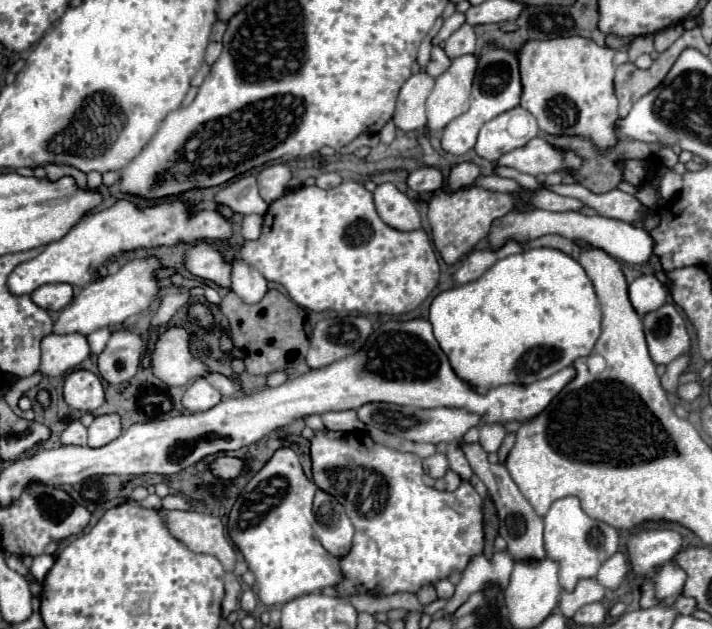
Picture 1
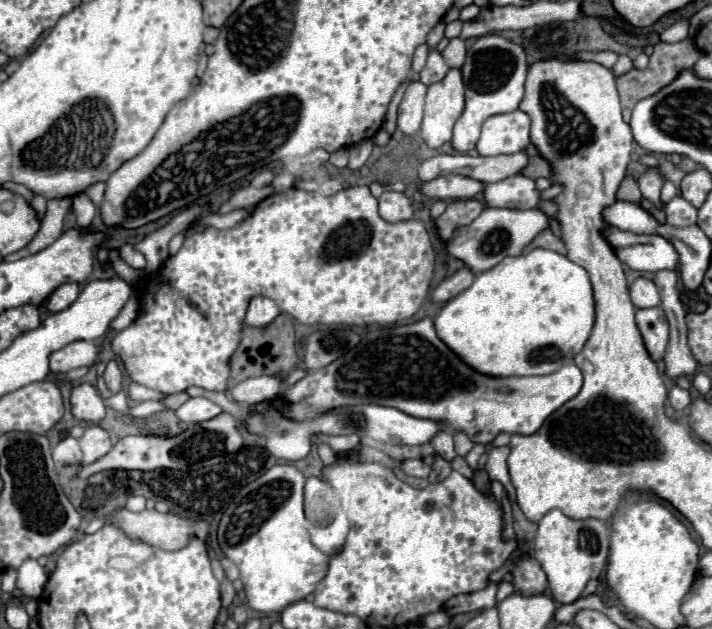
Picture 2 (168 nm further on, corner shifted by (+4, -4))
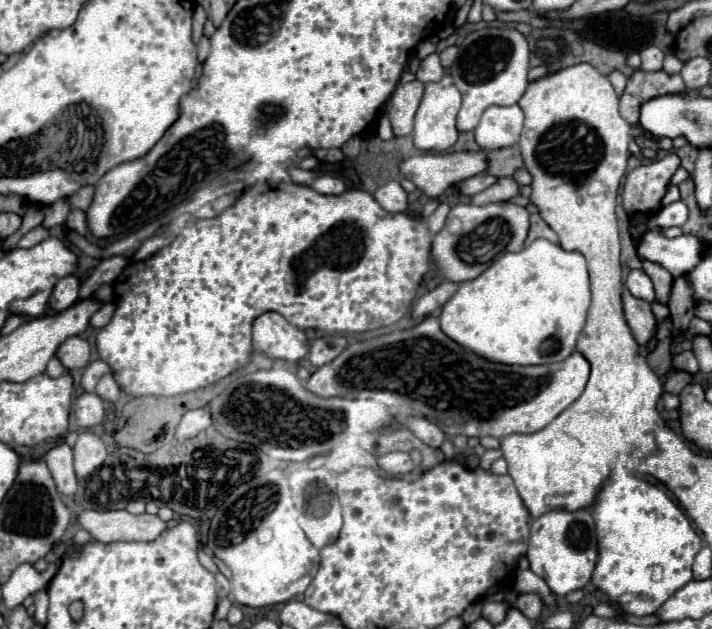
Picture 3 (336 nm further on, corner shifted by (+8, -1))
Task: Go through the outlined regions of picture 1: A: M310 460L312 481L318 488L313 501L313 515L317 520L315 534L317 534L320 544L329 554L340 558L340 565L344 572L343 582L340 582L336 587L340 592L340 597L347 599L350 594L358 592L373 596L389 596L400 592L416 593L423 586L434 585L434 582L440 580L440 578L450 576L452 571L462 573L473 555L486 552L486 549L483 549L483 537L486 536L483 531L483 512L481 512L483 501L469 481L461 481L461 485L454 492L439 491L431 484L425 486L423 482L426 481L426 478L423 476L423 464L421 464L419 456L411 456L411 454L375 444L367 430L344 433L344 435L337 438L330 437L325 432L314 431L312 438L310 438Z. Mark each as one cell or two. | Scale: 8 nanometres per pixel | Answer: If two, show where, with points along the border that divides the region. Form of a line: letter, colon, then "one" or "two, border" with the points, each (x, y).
A: two, border (317, 489), (329, 493), (337, 500), (353, 527), (351, 547), (340, 559)

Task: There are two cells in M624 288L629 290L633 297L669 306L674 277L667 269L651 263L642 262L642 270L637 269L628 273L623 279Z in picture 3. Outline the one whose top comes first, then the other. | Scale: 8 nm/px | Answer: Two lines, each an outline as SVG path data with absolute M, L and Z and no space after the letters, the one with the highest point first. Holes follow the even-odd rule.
M649 261L642 262L642 271L644 271L653 282L655 291L655 301L661 305L669 306L671 290L673 289L674 277L667 269L651 263Z
M637 269L629 272L627 278L623 279L623 282L624 288L629 290L633 297L650 302L655 300L653 282L644 271Z

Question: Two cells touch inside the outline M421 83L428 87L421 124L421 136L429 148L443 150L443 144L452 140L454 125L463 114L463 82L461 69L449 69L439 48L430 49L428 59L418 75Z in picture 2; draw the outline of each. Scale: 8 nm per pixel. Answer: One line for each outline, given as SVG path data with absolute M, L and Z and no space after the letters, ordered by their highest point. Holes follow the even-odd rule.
M430 49L425 67L421 69L418 79L429 87L430 84L443 80L443 77L447 75L449 70L449 66L447 66L445 59L443 59L441 49Z
M452 68L426 92L421 136L427 147L441 151L443 144L449 145L456 120L463 112L461 69Z

